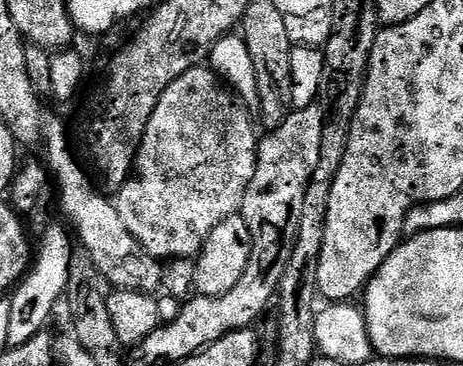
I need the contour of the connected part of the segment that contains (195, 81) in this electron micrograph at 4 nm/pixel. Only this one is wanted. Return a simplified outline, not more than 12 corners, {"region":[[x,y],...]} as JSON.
{"region":[[195,67],[115,198],[155,259],[196,257],[258,166],[246,103]]}

